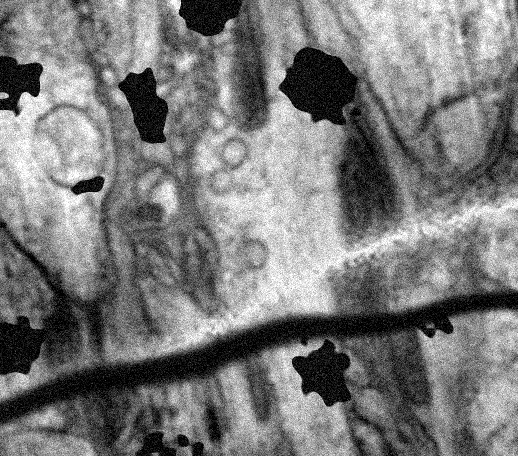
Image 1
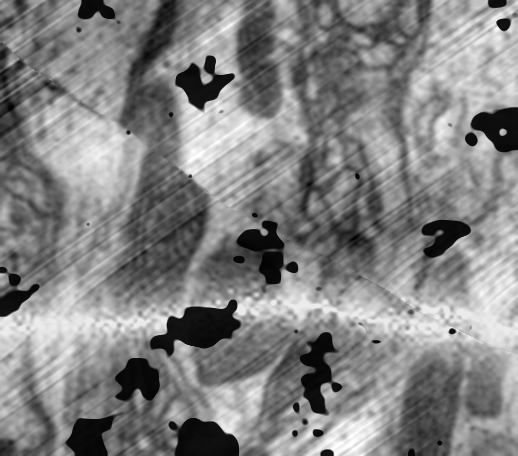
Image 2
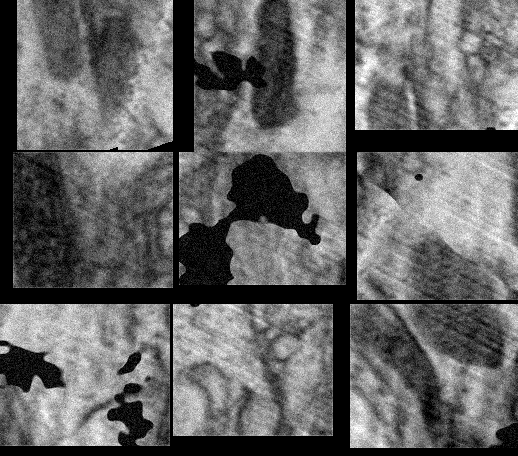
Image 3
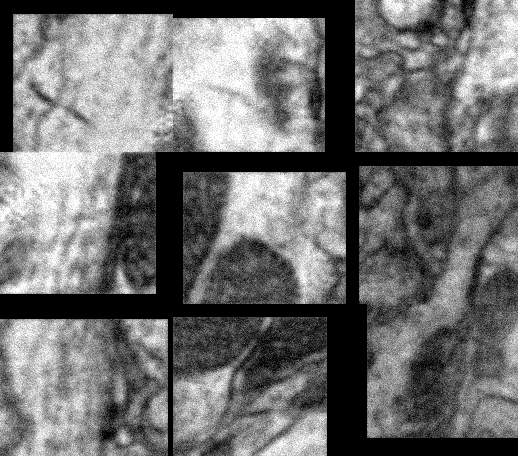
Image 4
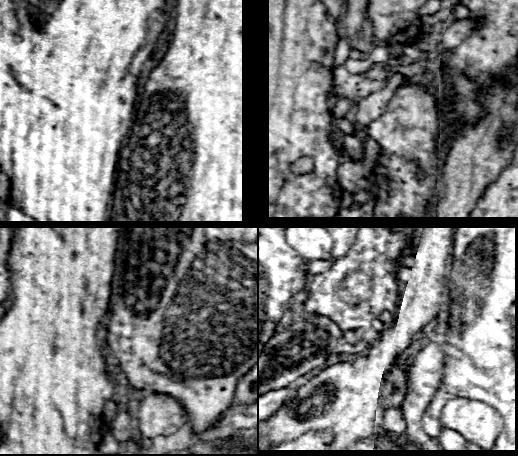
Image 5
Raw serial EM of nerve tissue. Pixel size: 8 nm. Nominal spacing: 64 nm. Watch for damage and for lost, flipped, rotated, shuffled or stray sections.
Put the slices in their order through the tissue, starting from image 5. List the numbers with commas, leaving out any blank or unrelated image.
5, 4, 2, 3, 1

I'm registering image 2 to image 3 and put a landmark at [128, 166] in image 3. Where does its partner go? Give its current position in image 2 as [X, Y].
[73, 171]

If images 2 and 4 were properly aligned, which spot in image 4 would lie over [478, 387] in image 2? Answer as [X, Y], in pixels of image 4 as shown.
[484, 352]

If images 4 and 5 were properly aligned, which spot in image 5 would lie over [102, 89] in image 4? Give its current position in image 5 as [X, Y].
[80, 78]

